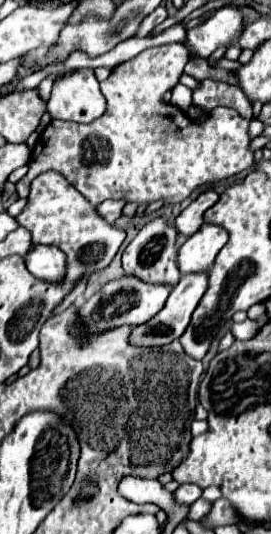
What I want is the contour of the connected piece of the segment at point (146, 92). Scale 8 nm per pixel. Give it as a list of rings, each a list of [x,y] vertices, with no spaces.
[[[165,44],[149,48],[149,52],[141,52],[133,60],[119,64],[113,74],[101,82],[101,92],[107,98],[107,112],[101,118],[89,124],[51,120],[51,124],[43,130],[31,154],[29,172],[21,184],[17,184],[19,198],[27,198],[35,176],[47,170],[57,170],[95,206],[109,198],[127,198],[127,202],[139,204],[151,204],[161,198],[165,204],[177,204],[201,184],[211,184],[247,170],[253,164],[249,120],[241,118],[235,110],[215,108],[211,110],[211,118],[207,122],[197,122],[185,116],[185,112],[177,106],[163,102],[163,94],[175,86],[187,62],[189,50],[183,44]]]

